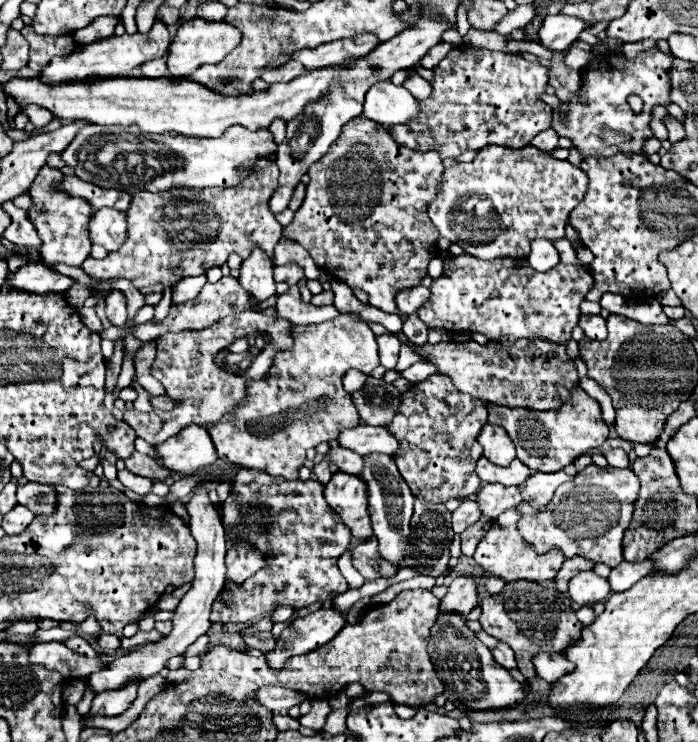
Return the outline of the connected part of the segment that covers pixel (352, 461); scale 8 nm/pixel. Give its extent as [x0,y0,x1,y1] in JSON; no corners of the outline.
[314,444,362,474]

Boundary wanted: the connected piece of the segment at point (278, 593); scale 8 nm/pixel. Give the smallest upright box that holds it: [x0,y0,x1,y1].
[210,472,352,624]

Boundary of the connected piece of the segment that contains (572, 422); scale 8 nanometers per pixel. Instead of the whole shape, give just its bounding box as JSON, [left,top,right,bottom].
[486,386,608,472]

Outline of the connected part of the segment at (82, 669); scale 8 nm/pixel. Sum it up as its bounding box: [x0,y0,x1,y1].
[30,642,102,680]

